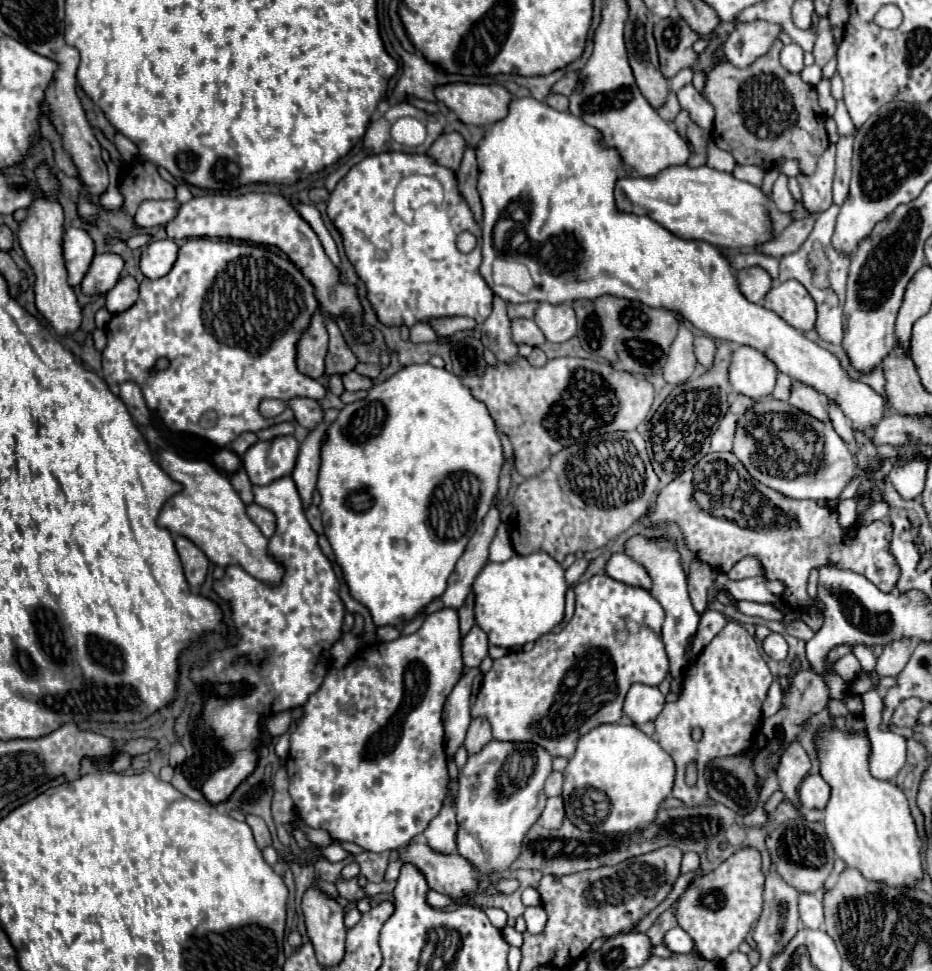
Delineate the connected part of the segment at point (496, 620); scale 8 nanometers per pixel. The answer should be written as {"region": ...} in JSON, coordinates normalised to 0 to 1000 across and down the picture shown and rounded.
{"region":[[[586,570],[552,572],[541,580],[524,580],[509,598],[511,644],[519,648],[526,664],[560,666],[590,652],[605,635],[606,588]]]}

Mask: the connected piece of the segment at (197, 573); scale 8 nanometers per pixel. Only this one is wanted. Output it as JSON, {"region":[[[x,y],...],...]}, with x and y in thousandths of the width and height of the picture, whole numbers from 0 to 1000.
{"region":[[[189,551],[187,557],[189,557],[189,565],[193,570],[193,576],[197,580],[200,596],[202,596],[202,600],[204,600],[206,607],[212,607],[221,598],[223,576],[221,576],[221,572],[204,555],[200,555],[195,551]]]}

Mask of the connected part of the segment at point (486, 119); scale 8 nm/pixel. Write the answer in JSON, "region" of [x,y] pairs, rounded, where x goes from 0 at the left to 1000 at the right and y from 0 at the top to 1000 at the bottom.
{"region":[[[485,85],[468,92],[474,104],[500,129],[524,131],[545,118],[549,96],[539,88],[502,88]]]}

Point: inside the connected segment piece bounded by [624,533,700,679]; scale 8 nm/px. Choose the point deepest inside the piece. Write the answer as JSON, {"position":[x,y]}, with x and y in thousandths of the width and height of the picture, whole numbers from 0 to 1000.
{"position":[708,574]}

